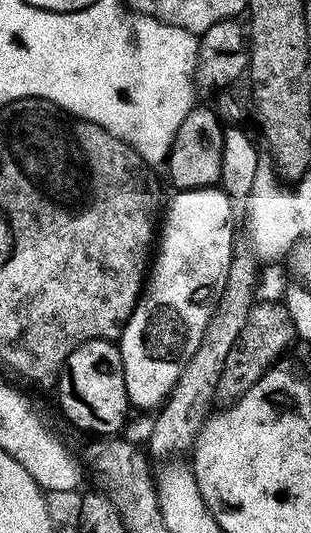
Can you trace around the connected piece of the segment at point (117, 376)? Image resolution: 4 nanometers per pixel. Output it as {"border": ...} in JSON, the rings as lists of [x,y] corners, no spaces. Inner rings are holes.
{"border":[[[87,341],[78,346],[78,348],[69,355],[64,364],[64,371],[58,378],[58,390],[60,389],[60,409],[64,412],[64,417],[72,425],[77,425],[80,429],[85,429],[88,433],[112,433],[108,435],[116,435],[120,428],[124,425],[124,420],[128,417],[128,409],[130,410],[130,402],[128,400],[126,379],[123,373],[123,361],[120,354],[120,346],[116,341]]]}

